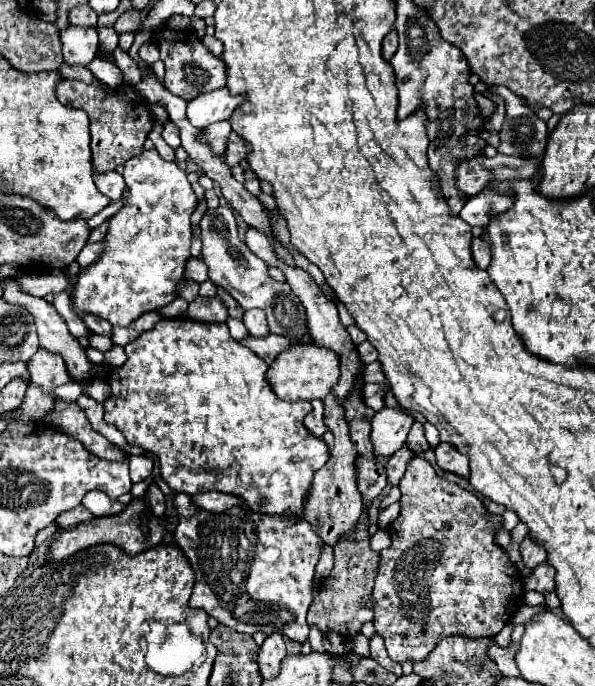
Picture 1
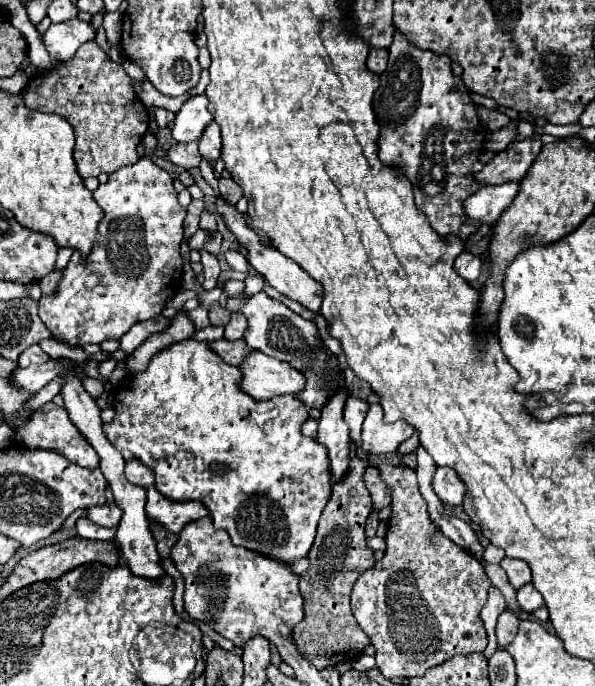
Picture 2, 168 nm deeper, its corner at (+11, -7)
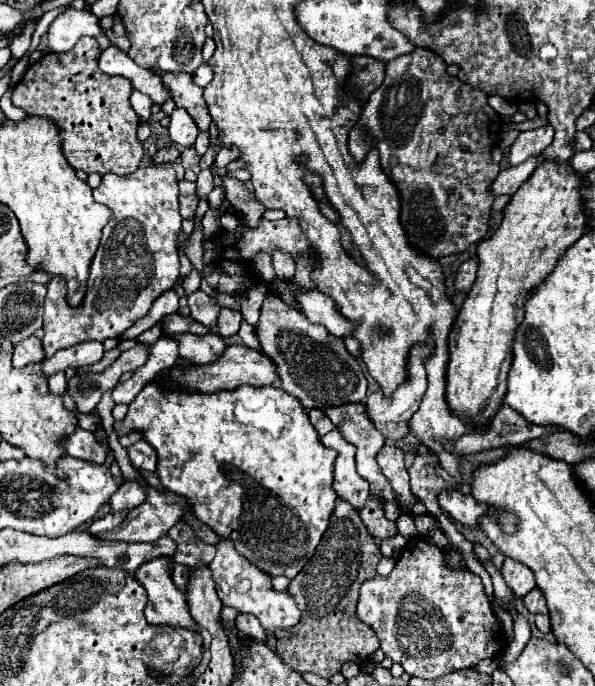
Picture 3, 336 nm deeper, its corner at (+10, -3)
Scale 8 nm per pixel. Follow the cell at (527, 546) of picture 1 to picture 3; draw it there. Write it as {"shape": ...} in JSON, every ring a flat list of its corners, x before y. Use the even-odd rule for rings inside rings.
{"shape":[[511,557,505,559,505,563,501,567,501,575,503,575,507,587,513,591,513,595,517,599,523,599,531,589,535,589,535,575,533,575,533,571,529,571,529,567,517,563]]}

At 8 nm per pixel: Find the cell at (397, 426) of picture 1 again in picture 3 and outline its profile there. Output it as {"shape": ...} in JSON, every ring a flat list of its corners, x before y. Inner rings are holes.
{"shape":[[429,337,425,343,419,343,411,349,409,359,407,359,407,379,405,383,401,383,401,387,397,387,397,391,393,391,393,395,383,395,383,391,375,391,367,397,367,413,371,417,371,421,375,423,375,427,385,435,385,439,389,443,395,443,399,439,403,439,409,433,409,419,413,417,413,413,419,409,422,398,427,391,427,373,425,373,425,359,433,353,433,337]]}

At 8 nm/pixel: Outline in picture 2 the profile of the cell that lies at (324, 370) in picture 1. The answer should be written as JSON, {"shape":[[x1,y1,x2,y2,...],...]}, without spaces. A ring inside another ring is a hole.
{"shape":[[260,351,250,353,240,365,240,371,242,391,254,399,272,399,286,393,296,395,300,393,300,387,304,387,304,375,300,375,300,371,294,371,290,363,272,359]]}

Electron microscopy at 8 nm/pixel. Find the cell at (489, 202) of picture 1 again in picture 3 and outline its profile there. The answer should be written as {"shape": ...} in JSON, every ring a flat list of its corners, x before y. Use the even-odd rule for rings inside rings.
{"shape":[[533,157,533,159,525,161,525,163,519,163,519,165,513,165,513,167,501,171,497,175,495,183,491,185,491,193,495,197,499,197,499,195,513,195,531,177,531,173,535,171,537,163,539,163,539,159]]}

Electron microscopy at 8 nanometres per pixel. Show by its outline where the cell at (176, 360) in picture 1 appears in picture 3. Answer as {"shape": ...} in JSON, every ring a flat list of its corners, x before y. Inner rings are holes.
{"shape":[[153,381,153,383,147,383,143,387,143,391,135,397,135,401,129,405,127,417,123,421,115,423,115,431,119,435,127,435,131,431,143,431,143,439,149,441,155,447,157,455,159,455,157,475,161,479,161,485,167,491,173,491,173,493,181,495,183,499,187,499,189,505,193,507,193,511,195,511,195,517,199,521,203,521,205,525,209,525,219,537,231,539,233,547,249,563,253,563,257,569,269,573,271,577,285,575,285,577,293,579,303,569,303,565,313,557,323,533,329,527,329,519,331,519,331,513,333,513,333,507,335,507,335,499,337,499,337,495,335,495,335,491,331,487,333,485,335,451,321,445,319,435,315,433,315,427,311,425,309,415,305,413,301,403,297,399,293,399,289,393,285,393,283,389,273,387,273,385,265,385,265,387,243,385,243,387,237,387,233,391,219,391,219,393,213,393,213,395,207,395,207,393,183,393,183,391,167,391,167,393,163,393,159,389,159,383]]}

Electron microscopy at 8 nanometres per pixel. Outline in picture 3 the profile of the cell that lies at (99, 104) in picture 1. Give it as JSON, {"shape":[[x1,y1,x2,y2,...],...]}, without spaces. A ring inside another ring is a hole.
{"shape":[[93,37,79,39,73,51,43,55,17,83,15,105,59,125,63,155,75,169,101,175,129,175,139,167,143,155,137,139,139,117,129,103,133,87,125,77,103,73,97,59,99,49]]}

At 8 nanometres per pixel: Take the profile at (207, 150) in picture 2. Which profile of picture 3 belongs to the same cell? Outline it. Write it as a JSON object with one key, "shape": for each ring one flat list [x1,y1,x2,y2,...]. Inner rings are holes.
{"shape":[[163,75,163,85,167,87,171,99,177,103,177,107,183,107,189,111,189,115,195,119,197,127,201,131,209,129,211,115,205,107,203,89,193,83,191,75]]}

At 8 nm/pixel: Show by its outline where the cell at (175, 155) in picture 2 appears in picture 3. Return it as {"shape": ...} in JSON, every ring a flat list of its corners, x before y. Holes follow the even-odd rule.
{"shape":[[167,145,167,147,161,147,161,149,159,149,159,151,153,155,153,163,155,163,155,165,173,163,177,157,179,157,179,151,177,151,177,147,173,147,173,145]]}

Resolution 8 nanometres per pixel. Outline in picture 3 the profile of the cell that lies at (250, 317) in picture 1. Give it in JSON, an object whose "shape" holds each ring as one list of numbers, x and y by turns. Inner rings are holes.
{"shape":[[221,309,217,319,217,333,221,337,233,337,237,335,239,327,241,327,241,313,233,309]]}

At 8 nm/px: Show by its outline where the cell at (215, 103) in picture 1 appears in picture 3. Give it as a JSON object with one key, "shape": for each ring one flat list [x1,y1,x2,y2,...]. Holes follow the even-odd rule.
{"shape":[[175,109,169,117,169,139,181,147,191,147,199,133,191,115,183,109]]}

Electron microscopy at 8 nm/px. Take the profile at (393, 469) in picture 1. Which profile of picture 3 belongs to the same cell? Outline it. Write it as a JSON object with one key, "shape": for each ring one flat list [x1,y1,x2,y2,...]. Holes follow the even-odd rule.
{"shape":[[369,495,367,503,365,503,363,511,361,511,361,521,363,521,365,529,369,531,369,535,375,537,375,539,381,539,381,541,389,539,389,537,395,537,399,533,395,523,385,519,383,503,373,495]]}

